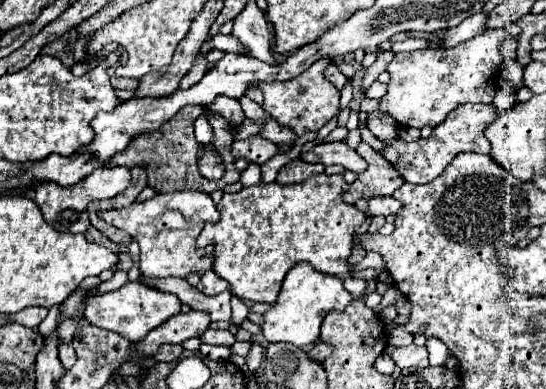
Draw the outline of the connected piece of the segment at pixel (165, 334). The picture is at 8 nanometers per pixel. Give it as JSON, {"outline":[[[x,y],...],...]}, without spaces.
{"outline":[[[190,310],[188,314],[178,314],[170,320],[166,320],[166,324],[152,330],[142,342],[134,344],[130,360],[150,358],[150,354],[154,354],[158,350],[158,346],[166,344],[166,342],[180,344],[188,338],[196,338],[210,326],[210,322],[212,320],[210,320],[210,316],[206,316],[206,312]]]}

